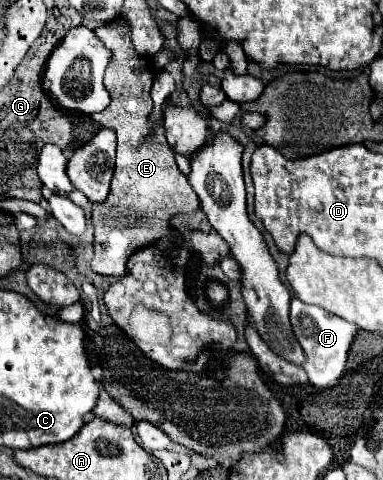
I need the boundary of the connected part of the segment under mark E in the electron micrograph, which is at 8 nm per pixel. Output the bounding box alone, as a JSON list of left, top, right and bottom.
[92,18,200,278]

